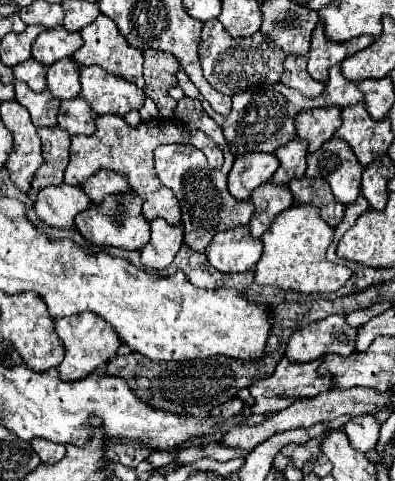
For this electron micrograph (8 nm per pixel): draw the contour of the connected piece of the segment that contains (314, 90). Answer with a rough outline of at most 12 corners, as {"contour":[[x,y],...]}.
{"contour":[[286,56],[280,82],[308,98],[324,90],[324,82],[306,72],[306,56]]}

